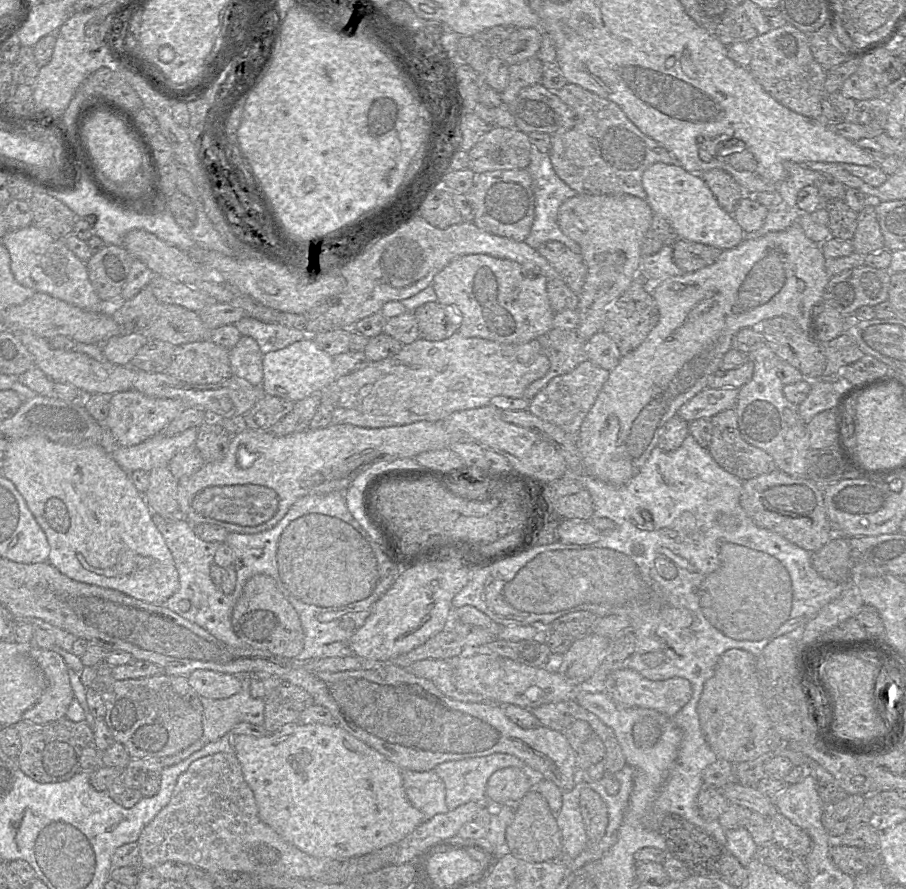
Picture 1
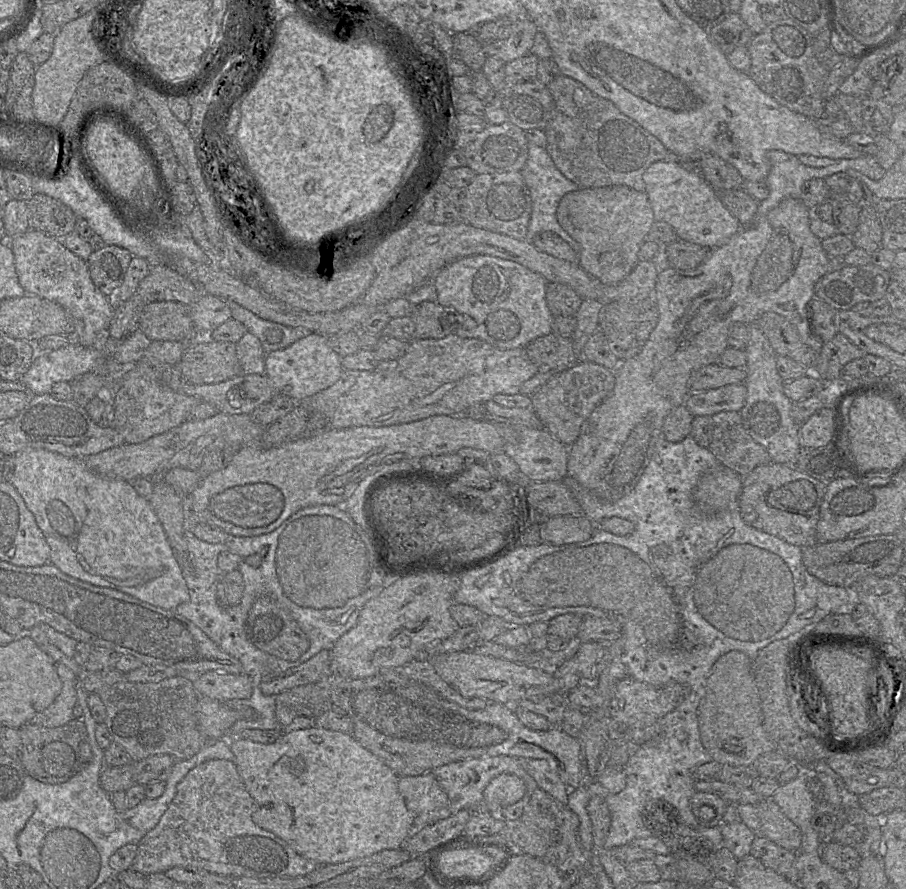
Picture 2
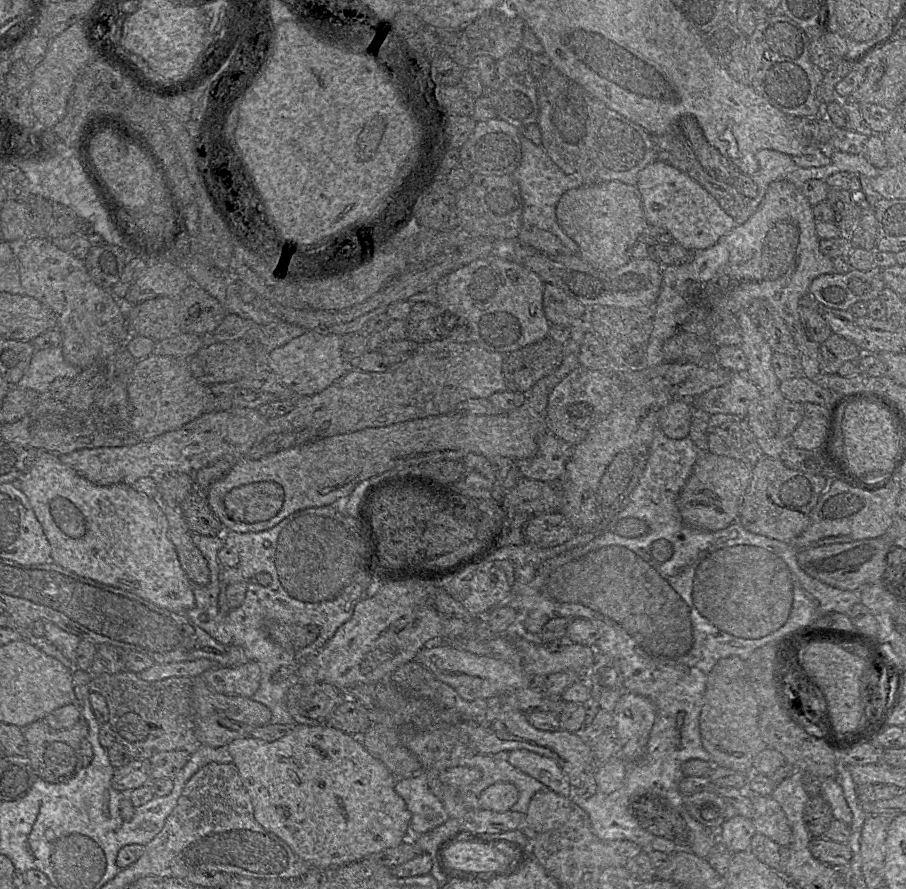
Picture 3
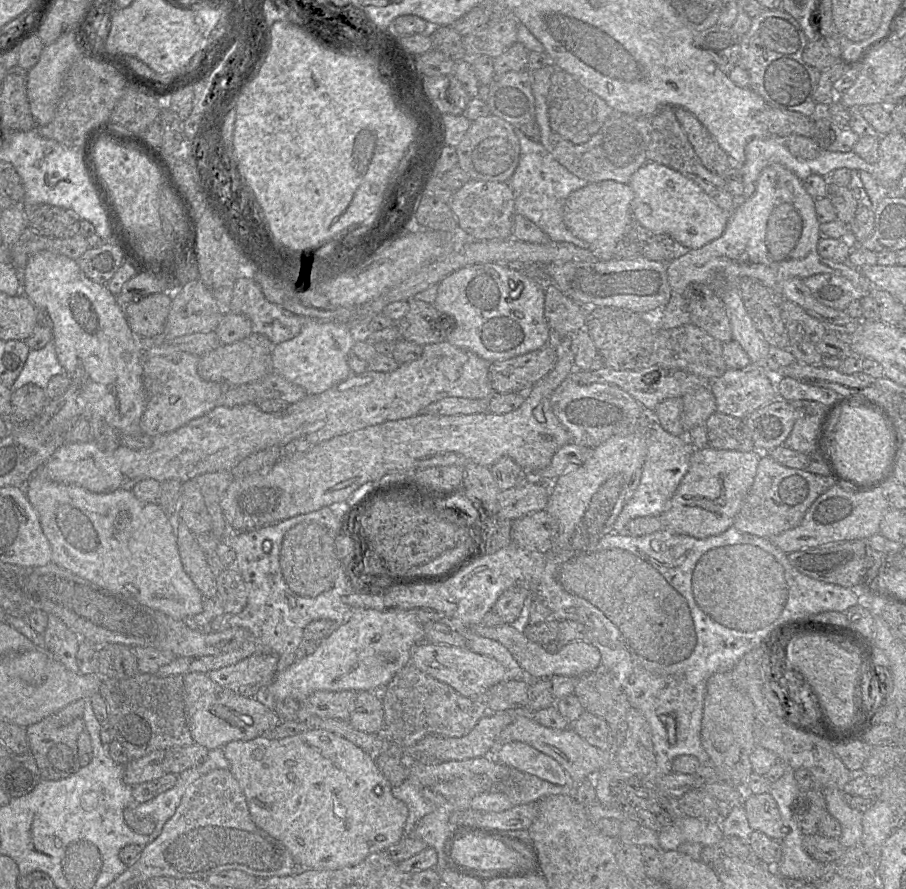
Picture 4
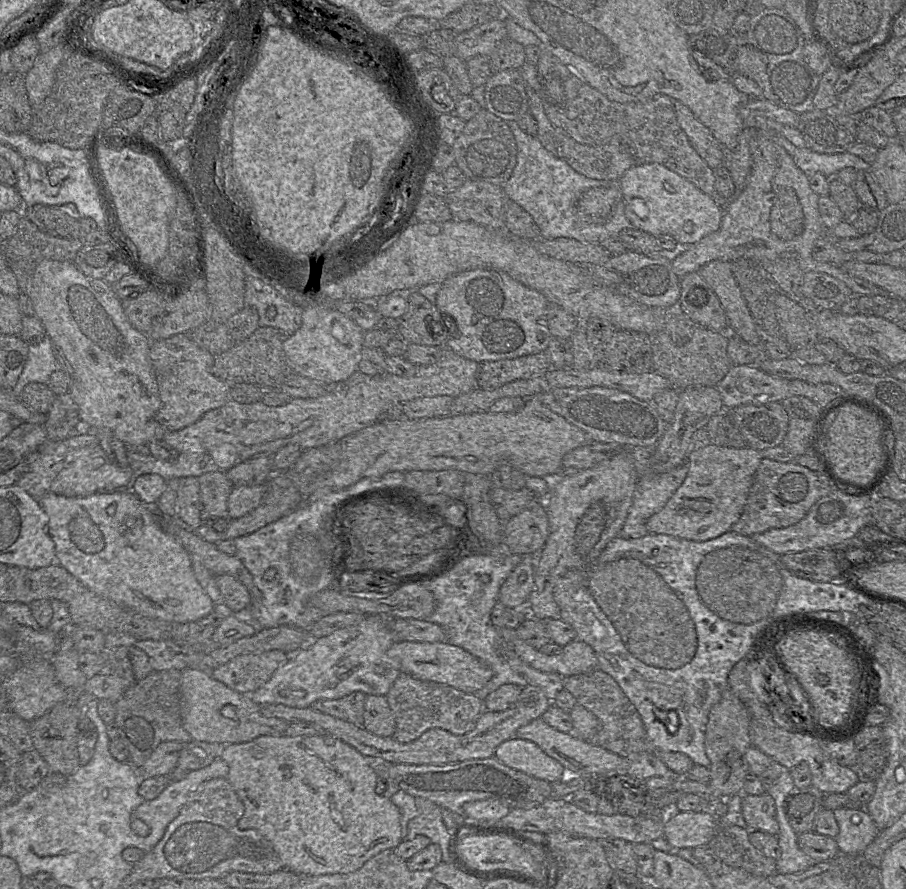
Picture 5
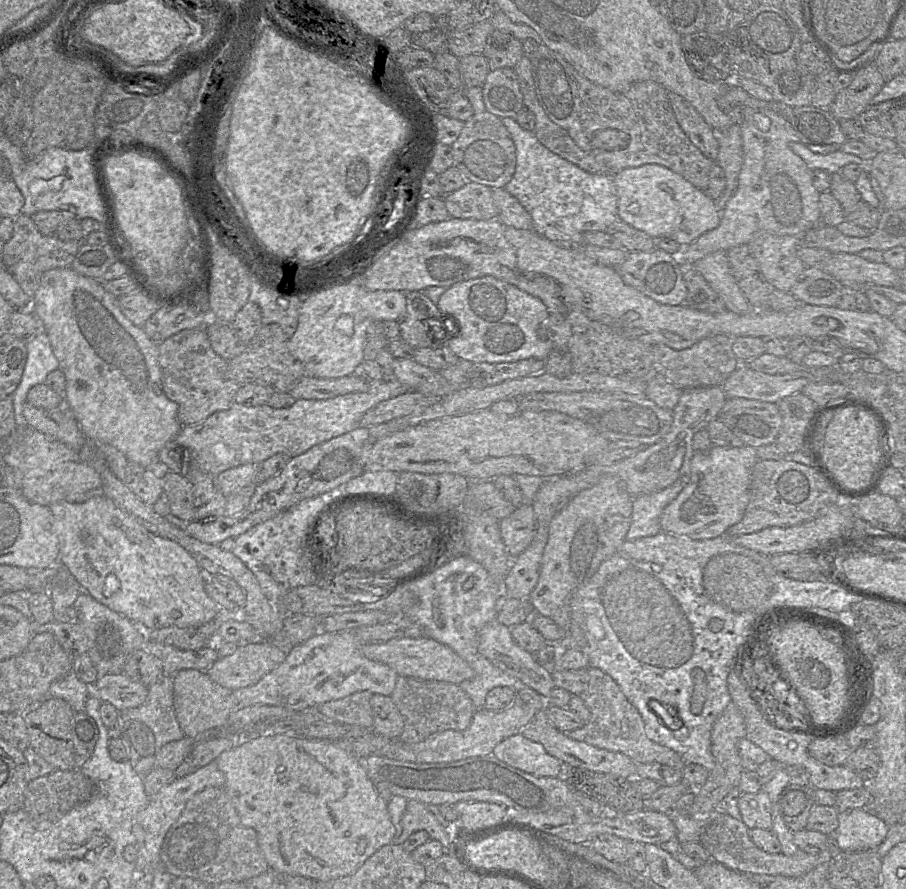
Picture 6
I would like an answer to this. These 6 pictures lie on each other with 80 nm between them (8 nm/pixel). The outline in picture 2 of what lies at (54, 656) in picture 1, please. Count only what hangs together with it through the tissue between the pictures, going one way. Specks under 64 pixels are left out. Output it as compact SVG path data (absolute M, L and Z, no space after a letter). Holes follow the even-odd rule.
M56 663L56 670L62 682L61 692L46 709L38 713L29 723L54 728L65 725L74 719L73 708L77 702L76 680L80 677L61 663Z

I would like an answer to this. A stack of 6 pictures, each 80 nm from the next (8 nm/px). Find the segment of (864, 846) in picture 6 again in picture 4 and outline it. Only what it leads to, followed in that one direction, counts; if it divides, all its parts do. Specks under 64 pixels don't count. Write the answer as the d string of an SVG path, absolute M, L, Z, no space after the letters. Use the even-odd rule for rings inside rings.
M823 788L827 812L841 825L839 842L847 849L861 844L863 813L851 808L845 801L845 793L836 788Z

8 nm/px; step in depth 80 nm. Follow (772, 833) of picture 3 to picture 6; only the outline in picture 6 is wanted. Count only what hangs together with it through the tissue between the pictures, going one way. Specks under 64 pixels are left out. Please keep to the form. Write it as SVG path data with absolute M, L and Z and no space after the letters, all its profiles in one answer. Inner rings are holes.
M764 791L742 793L738 800L742 822L751 830L759 828L772 830L772 804Z

